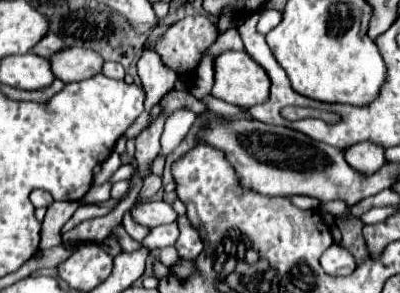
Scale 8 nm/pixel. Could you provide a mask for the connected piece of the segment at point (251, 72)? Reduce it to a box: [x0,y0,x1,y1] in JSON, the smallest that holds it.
[211,52,269,108]

